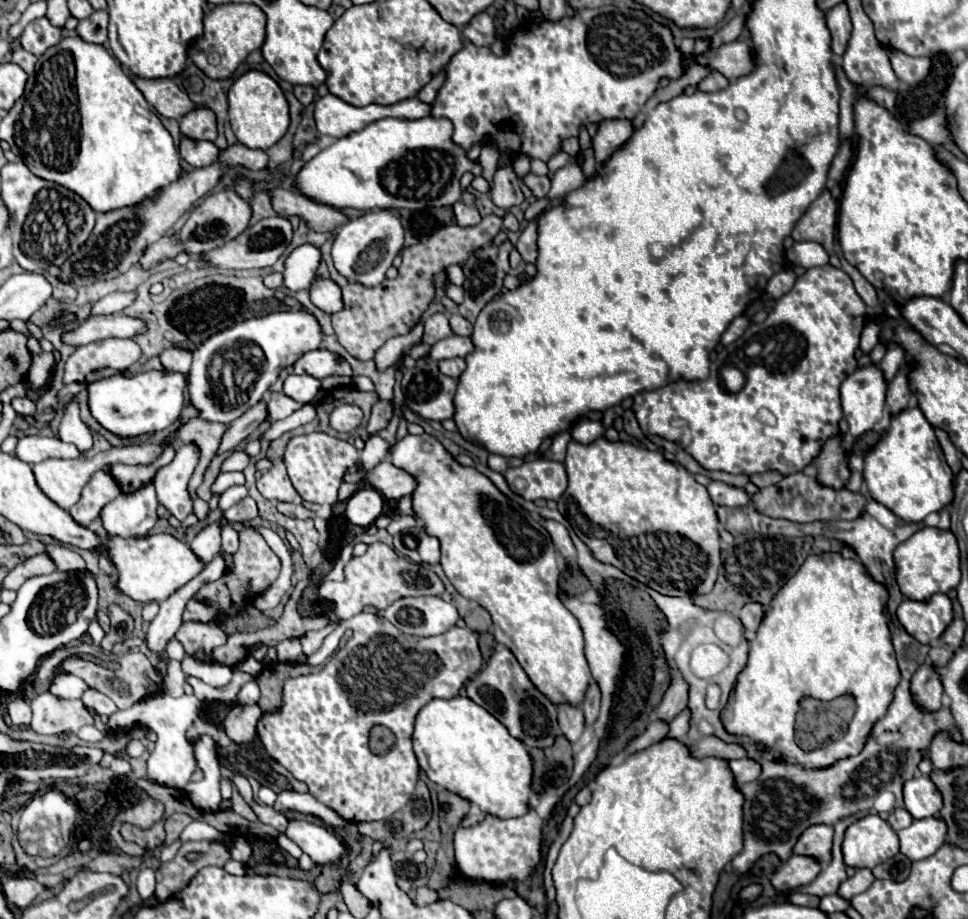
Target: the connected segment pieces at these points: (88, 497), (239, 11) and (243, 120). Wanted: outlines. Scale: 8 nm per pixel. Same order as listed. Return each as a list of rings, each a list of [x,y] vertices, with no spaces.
[[[98,470],[82,490],[82,498],[78,500],[78,504],[74,504],[68,512],[78,524],[88,526],[92,520],[100,516],[100,510],[118,494],[120,488],[114,482],[114,478],[108,472]]]
[[[222,4],[204,16],[204,36],[188,48],[190,60],[210,78],[228,78],[266,40],[266,14],[256,4]]]
[[[248,70],[242,74],[228,92],[228,112],[230,112],[230,126],[238,138],[238,142],[246,144],[248,148],[270,148],[276,144],[288,130],[290,112],[288,102],[274,78],[270,78],[262,70]]]

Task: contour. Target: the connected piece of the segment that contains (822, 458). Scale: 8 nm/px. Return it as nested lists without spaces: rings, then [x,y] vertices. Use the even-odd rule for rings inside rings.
[[[836,434],[826,442],[826,448],[822,448],[820,456],[812,462],[818,468],[818,480],[832,488],[844,488],[850,470],[846,462],[846,452],[842,450],[842,438]]]

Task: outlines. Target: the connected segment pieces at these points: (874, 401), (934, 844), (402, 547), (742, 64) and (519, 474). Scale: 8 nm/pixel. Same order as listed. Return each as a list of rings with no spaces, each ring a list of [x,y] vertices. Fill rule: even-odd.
[[[868,364],[852,372],[840,386],[844,418],[852,436],[860,436],[882,420],[886,406],[888,382],[876,364]]]
[[[938,818],[914,820],[908,828],[898,832],[900,852],[910,860],[924,860],[932,856],[946,840],[946,824]]]
[[[422,520],[394,536],[394,550],[398,556],[410,558],[418,564],[436,564],[440,560],[440,542],[426,532]]]
[[[736,40],[730,44],[722,44],[716,50],[706,50],[704,56],[692,56],[692,60],[708,70],[716,70],[724,74],[728,80],[736,80],[752,70],[752,48],[746,40]]]
[[[554,460],[524,462],[518,468],[508,468],[504,478],[510,490],[526,500],[558,500],[568,486],[564,464]]]

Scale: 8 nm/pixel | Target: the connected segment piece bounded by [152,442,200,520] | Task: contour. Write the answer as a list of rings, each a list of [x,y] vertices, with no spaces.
[[[196,442],[178,444],[174,460],[168,466],[160,468],[152,480],[160,504],[178,520],[184,520],[188,514],[194,512],[192,498],[188,494],[188,482],[198,464],[198,458],[200,448]]]

